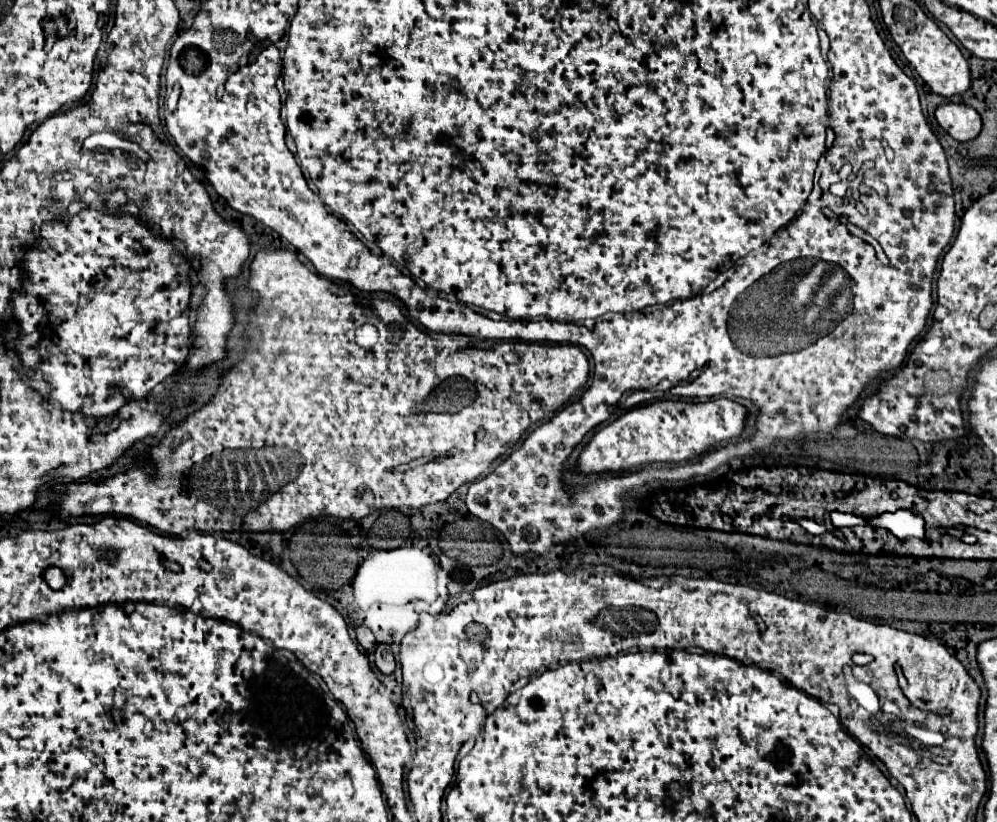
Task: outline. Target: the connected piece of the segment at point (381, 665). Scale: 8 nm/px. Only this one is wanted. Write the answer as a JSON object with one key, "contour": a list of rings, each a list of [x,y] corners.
{"contour":[[[387,645],[375,647],[375,665],[383,675],[391,675],[395,671],[395,659],[393,659],[393,653]]]}

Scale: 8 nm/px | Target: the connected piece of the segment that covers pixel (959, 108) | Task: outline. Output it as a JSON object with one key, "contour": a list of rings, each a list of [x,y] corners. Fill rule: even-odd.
{"contour":[[[947,103],[937,107],[935,111],[937,123],[955,139],[955,141],[971,141],[981,133],[981,117],[973,107]]]}

